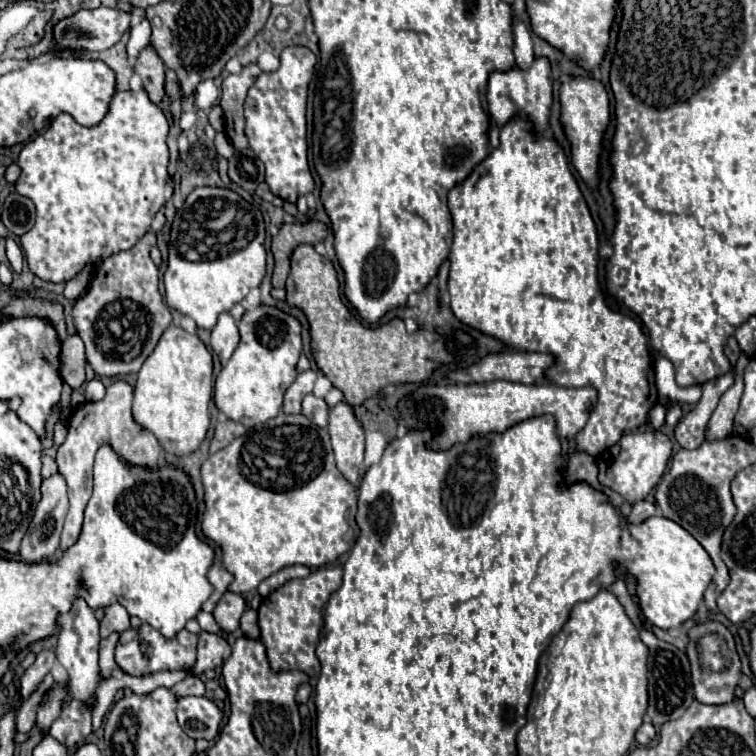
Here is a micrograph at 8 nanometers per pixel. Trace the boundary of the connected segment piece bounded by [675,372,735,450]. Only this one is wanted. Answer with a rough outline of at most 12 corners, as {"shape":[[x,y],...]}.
{"shape":[[735,372],[703,384],[703,396],[675,426],[681,448],[705,442],[705,426]]}

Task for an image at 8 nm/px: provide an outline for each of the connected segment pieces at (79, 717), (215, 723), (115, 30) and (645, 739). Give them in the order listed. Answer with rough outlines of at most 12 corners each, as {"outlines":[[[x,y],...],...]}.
{"outlines":[[[73,700],[49,734],[77,748],[91,734],[95,700]],[[205,696],[177,700],[177,722],[193,740],[213,740],[223,712]],[[79,10],[53,28],[61,48],[107,50],[131,14]],[[645,722],[637,730],[635,740],[641,746],[655,740],[655,728]]]}

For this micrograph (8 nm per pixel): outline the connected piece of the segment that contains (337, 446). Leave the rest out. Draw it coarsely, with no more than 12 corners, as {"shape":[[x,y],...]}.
{"shape":[[347,402],[327,426],[339,472],[357,484],[365,432]]}

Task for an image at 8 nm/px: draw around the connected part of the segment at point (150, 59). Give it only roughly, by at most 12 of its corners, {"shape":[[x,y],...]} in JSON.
{"shape":[[151,46],[133,70],[153,104],[163,100],[165,66]]}

